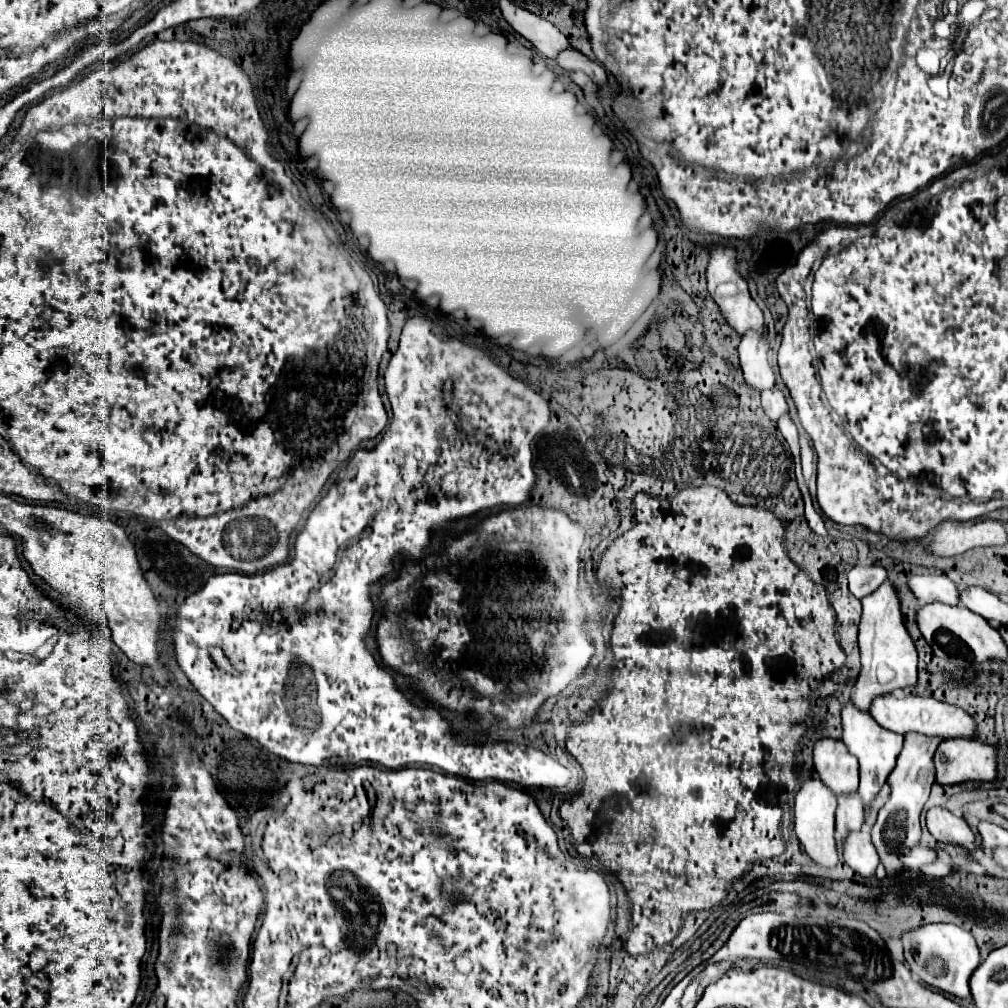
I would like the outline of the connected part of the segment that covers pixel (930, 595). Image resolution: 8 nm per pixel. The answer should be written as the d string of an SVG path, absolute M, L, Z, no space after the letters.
M913 575L909 577L909 587L921 605L935 601L951 607L959 605L959 589L945 575Z

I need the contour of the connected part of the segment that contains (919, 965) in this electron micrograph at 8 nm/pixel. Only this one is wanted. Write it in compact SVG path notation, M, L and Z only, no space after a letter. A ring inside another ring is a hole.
M937 923L937 925L925 925L921 929L915 929L913 933L905 933L901 937L901 941L903 941L903 949L905 949L905 959L907 959L909 969L911 969L913 975L917 975L927 985L931 985L935 989L941 989L945 993L951 993L959 999L971 997L969 979L981 963L979 949L977 949L977 943L973 941L971 933L965 933L965 929L961 929L957 925ZM931 959L941 959L943 961L943 965L945 965L943 975L929 969Z

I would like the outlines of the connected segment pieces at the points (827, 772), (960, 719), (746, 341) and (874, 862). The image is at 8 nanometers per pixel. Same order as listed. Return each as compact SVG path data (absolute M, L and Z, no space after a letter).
M819 741L813 751L813 761L815 771L821 777L821 783L827 789L831 789L835 797L849 797L857 793L857 759L851 753L847 753L841 741Z
M879 697L877 701L873 701L873 709L871 709L871 717L887 731L899 733L899 735L909 735L909 733L919 733L923 737L929 739L975 739L979 737L979 725L977 721L963 711L961 707L931 699L931 697Z
M747 331L739 343L739 359L745 381L757 389L771 389L775 385L775 373L771 367L771 345L767 333L761 331Z
M863 831L849 833L849 837L845 839L843 859L859 877L865 879L873 877L879 867L879 855L875 851L875 845L871 843L871 835Z

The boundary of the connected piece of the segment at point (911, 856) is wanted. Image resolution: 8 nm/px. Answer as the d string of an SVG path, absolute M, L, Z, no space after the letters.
M921 845L909 849L903 855L903 863L907 867L911 867L911 869L921 869L923 865L931 865L935 861L937 861L937 853L933 849L929 849L929 847L921 847Z

